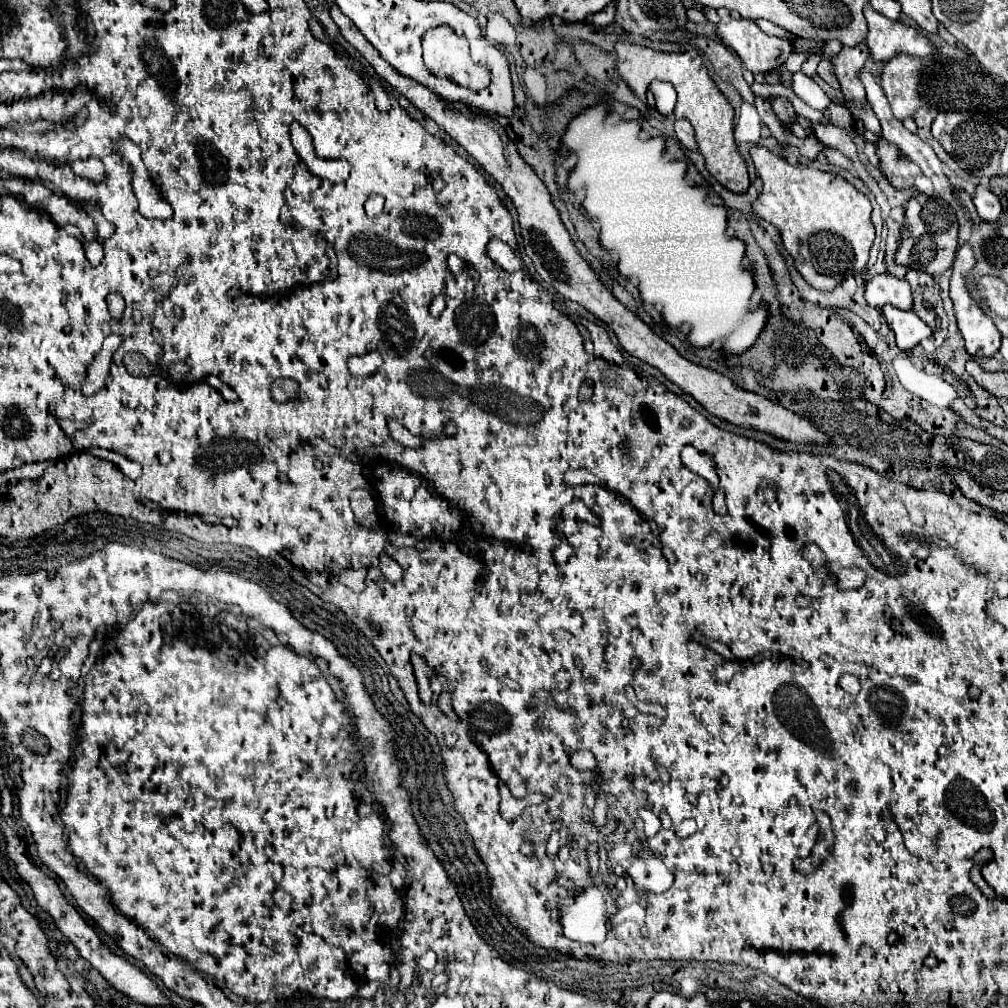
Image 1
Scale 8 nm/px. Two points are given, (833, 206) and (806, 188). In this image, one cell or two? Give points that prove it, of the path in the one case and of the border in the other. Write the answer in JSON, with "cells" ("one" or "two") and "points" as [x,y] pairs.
{"cells":"one","points":[[820,192]]}

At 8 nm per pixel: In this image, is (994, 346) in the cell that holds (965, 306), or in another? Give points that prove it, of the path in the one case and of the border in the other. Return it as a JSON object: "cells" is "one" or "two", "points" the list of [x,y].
{"cells":"one","points":[[968,317],[991,348]]}

